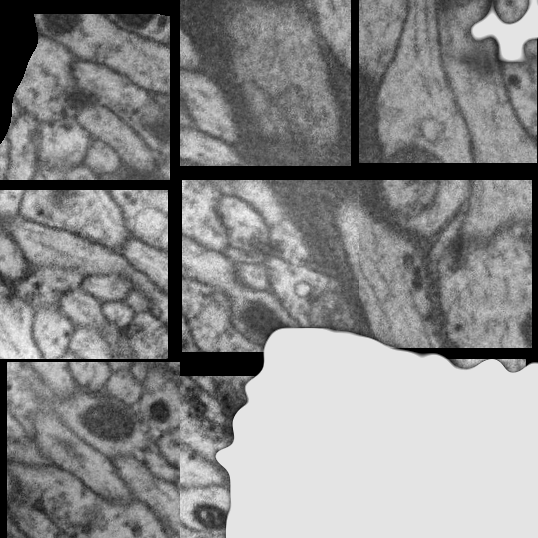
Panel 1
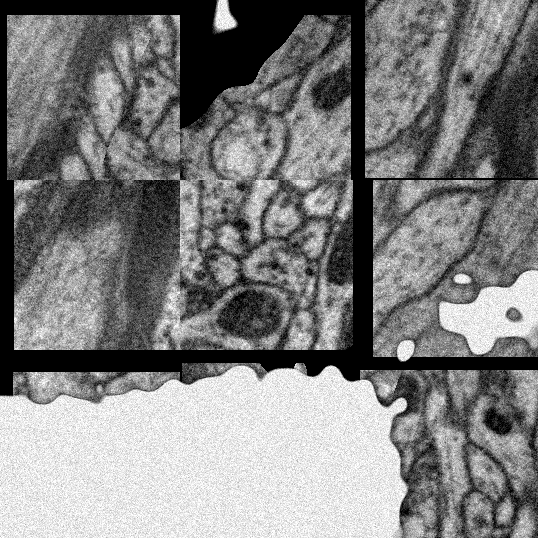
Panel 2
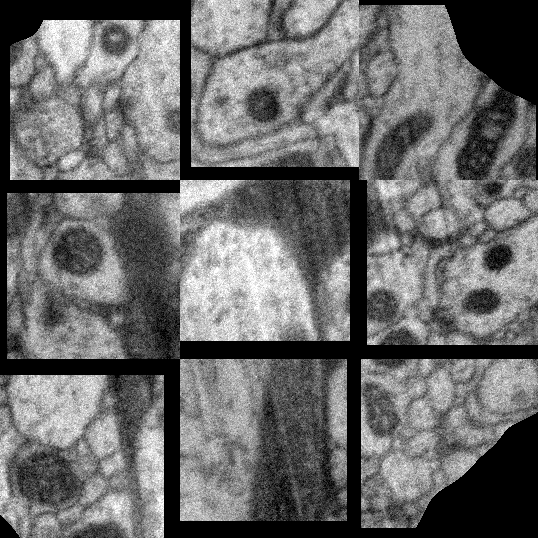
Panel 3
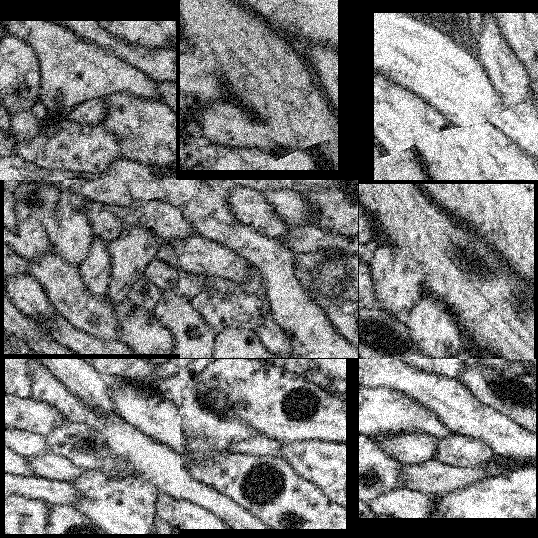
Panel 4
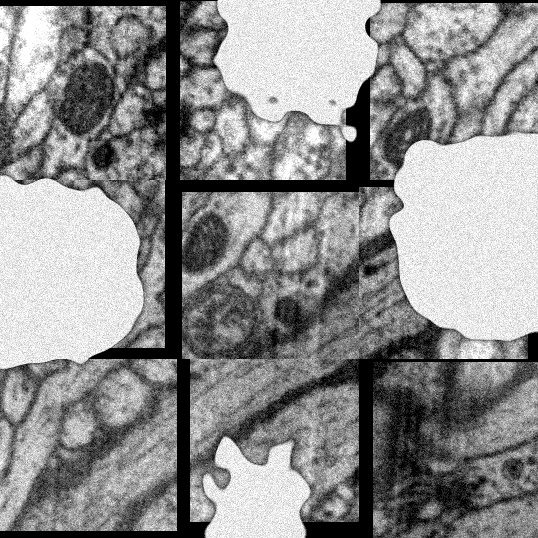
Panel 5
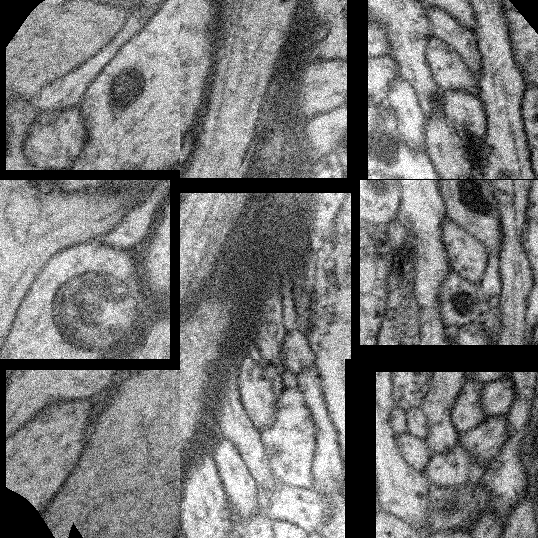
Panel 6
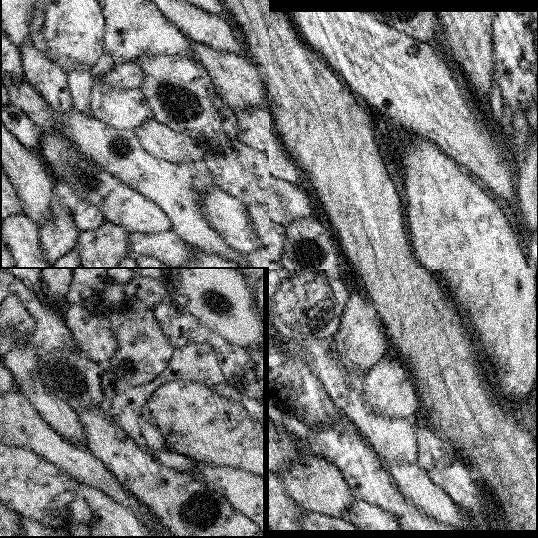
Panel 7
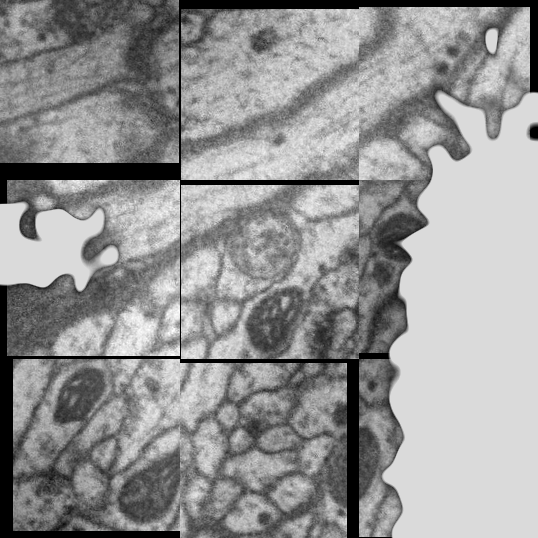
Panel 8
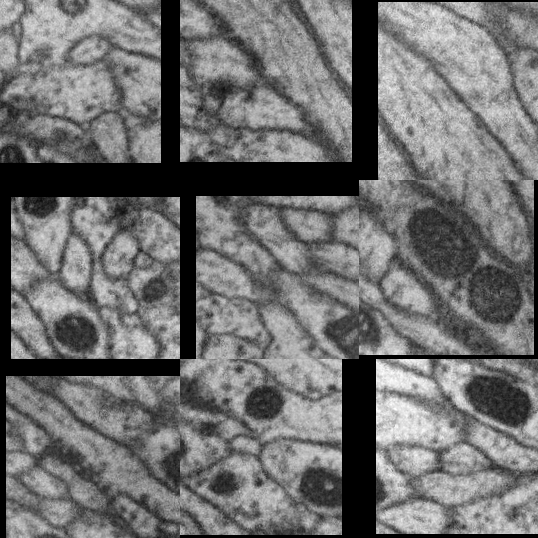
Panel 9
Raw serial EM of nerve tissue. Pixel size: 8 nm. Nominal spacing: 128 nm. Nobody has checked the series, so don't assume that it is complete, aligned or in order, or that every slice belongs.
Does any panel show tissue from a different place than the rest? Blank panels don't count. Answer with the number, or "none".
3

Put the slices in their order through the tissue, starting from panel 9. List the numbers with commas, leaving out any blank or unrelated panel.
9, 4, 7, 5, 8, 1, 6, 2

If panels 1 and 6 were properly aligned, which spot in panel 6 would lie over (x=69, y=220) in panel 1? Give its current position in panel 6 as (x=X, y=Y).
(x=381, y=518)

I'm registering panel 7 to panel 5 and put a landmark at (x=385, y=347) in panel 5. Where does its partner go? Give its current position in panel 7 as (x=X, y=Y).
(x=368, y=155)

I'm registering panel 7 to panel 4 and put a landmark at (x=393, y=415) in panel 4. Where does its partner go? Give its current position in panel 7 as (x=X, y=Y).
(x=336, y=468)

